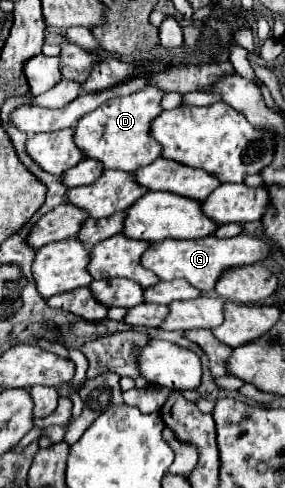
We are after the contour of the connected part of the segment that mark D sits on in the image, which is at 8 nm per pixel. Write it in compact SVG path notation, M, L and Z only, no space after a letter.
M145 87L137 93L131 93L127 97L115 97L115 99L109 99L107 103L103 103L99 109L83 115L75 127L73 127L73 141L75 145L79 145L79 149L85 153L85 157L89 159L95 159L95 161L101 161L105 169L117 169L117 171L135 171L139 167L145 167L149 165L151 161L155 161L159 157L159 145L149 137L149 125L151 121L161 113L161 97L163 93L155 87Z

